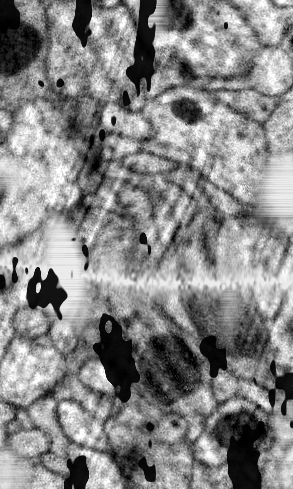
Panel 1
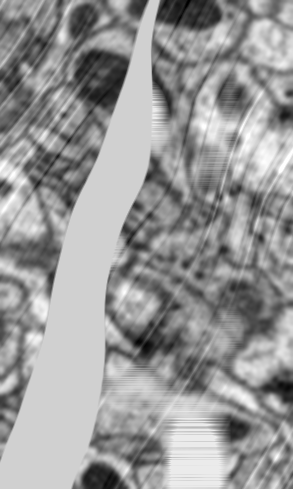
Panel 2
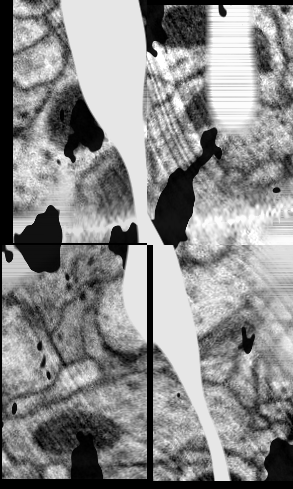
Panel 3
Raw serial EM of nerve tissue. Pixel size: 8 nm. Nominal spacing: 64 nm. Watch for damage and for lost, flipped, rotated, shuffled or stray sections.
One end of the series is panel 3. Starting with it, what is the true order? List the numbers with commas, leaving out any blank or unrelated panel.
3, 2, 1

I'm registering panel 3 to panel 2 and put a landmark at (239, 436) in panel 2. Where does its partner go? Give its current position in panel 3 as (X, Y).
(42, 441)

